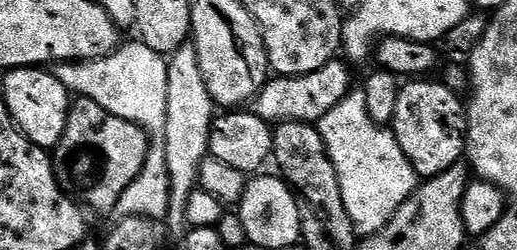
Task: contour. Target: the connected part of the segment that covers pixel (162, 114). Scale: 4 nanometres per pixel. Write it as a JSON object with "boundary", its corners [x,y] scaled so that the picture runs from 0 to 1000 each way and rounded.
{"boundary":[[[259,156],[253,172],[240,168],[217,216],[203,220],[197,236],[101,252],[91,280],[95,300],[106,308],[137,372],[180,396],[201,456],[269,496],[290,540],[286,636],[279,652],[279,676],[224,808],[211,860],[217,888],[228,896],[257,860],[317,880],[329,828],[329,692],[319,564],[325,240],[300,212],[282,172]]]}

